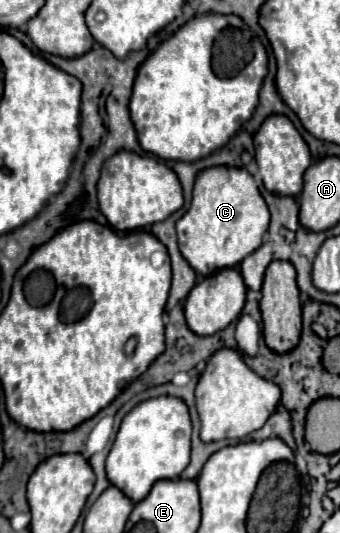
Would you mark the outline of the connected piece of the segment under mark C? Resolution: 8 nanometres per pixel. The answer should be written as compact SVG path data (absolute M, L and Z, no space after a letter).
M230 166L206 168L196 176L188 212L176 222L180 252L202 276L210 276L222 268L236 268L262 244L268 222L268 206L248 170Z

